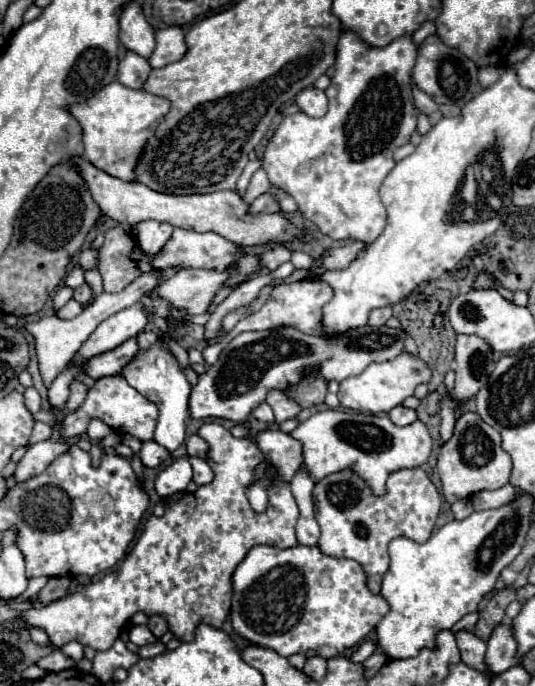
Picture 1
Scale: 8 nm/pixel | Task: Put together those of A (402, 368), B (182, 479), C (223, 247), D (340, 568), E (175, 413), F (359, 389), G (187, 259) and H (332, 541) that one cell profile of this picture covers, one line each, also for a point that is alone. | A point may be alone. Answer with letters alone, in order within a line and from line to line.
A F
B
C G
D
E
H

